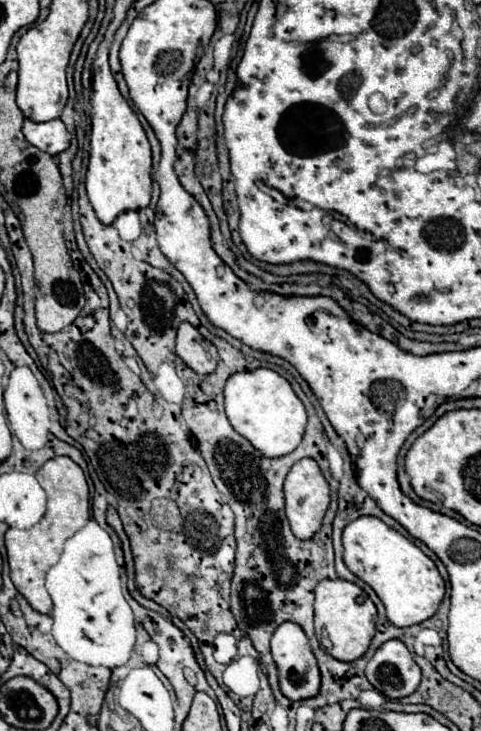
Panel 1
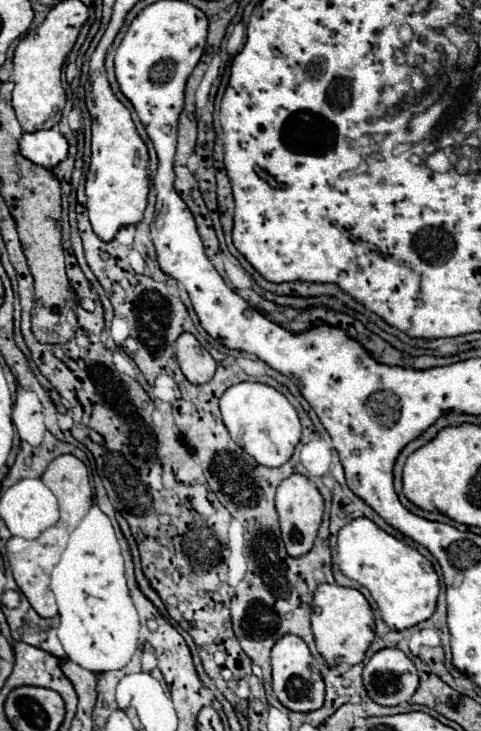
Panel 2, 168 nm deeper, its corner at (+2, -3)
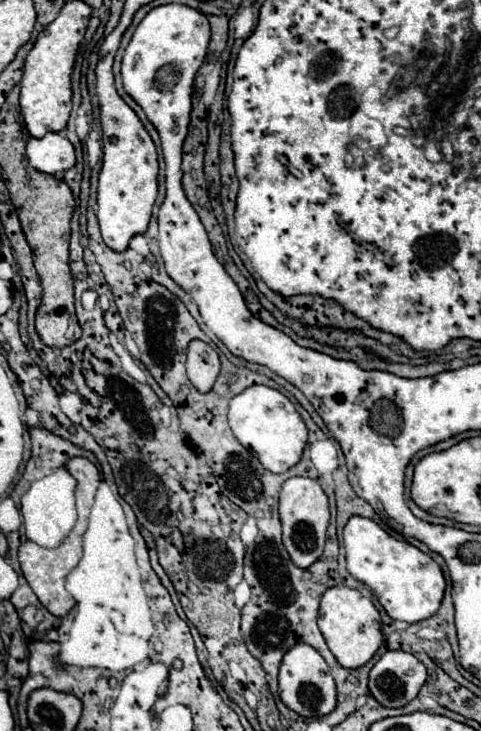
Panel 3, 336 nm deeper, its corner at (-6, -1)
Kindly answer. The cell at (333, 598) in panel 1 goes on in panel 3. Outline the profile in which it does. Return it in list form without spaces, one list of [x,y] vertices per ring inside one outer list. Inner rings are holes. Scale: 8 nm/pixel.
[[[343,585],[325,591],[321,599],[321,611],[319,611],[319,629],[335,659],[347,669],[357,669],[365,665],[383,643],[381,615],[373,605],[371,595]]]

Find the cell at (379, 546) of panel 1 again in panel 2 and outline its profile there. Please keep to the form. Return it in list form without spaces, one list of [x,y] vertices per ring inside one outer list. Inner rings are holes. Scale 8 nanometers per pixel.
[[[355,519],[355,523],[347,523],[347,527],[339,531],[337,565],[343,575],[369,589],[381,609],[383,621],[391,629],[409,629],[421,621],[427,621],[435,611],[439,577],[433,565],[417,549],[391,537],[369,519]]]

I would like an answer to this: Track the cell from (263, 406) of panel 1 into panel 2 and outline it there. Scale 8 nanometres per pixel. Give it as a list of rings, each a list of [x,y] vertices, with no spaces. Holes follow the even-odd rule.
[[[265,383],[231,385],[221,397],[221,415],[231,439],[265,467],[281,467],[287,463],[301,439],[301,421],[295,407],[283,393]]]

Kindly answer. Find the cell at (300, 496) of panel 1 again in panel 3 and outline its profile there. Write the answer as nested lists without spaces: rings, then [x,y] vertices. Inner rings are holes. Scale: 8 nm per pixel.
[[[307,477],[287,479],[279,493],[279,517],[283,525],[283,545],[291,561],[301,569],[311,567],[323,553],[325,531],[329,523],[329,503],[321,485]]]

